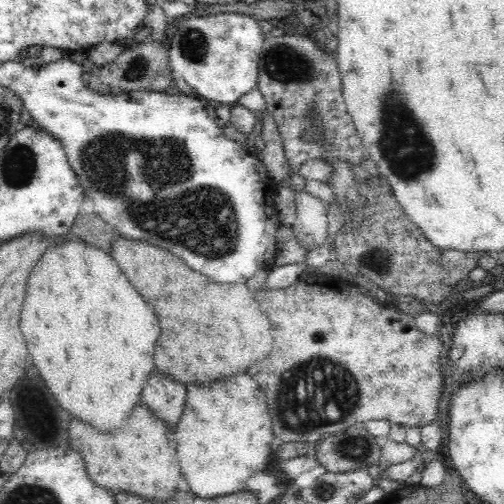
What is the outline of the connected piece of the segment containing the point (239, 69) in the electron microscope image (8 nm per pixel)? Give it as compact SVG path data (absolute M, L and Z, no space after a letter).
M233 13L185 19L171 40L169 64L181 73L192 94L205 103L216 104L223 113L240 107L239 99L259 83L259 60L265 34L258 23L248 15Z

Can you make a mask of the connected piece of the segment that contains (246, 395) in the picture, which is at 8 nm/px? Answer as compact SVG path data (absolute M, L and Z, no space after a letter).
M154 370L144 384L142 402L175 434L181 475L189 490L200 499L244 491L246 482L253 475L268 472L268 462L276 449L273 422L268 416L264 392L248 374L188 384L186 398L186 388L180 382Z

